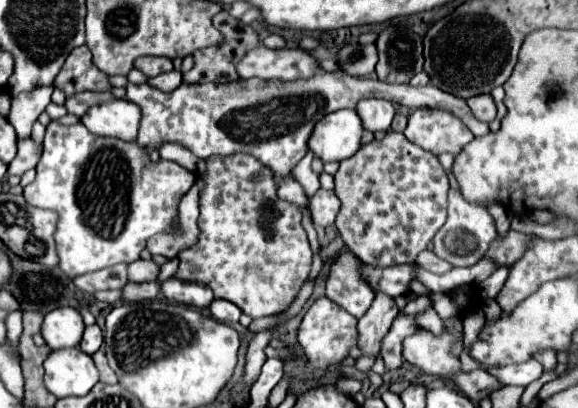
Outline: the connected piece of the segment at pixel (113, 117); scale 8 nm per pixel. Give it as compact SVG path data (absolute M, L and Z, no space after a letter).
M116 99L106 105L96 105L88 109L88 113L82 117L82 123L94 135L134 141L140 127L140 119L142 119L142 113L138 105L126 99Z

